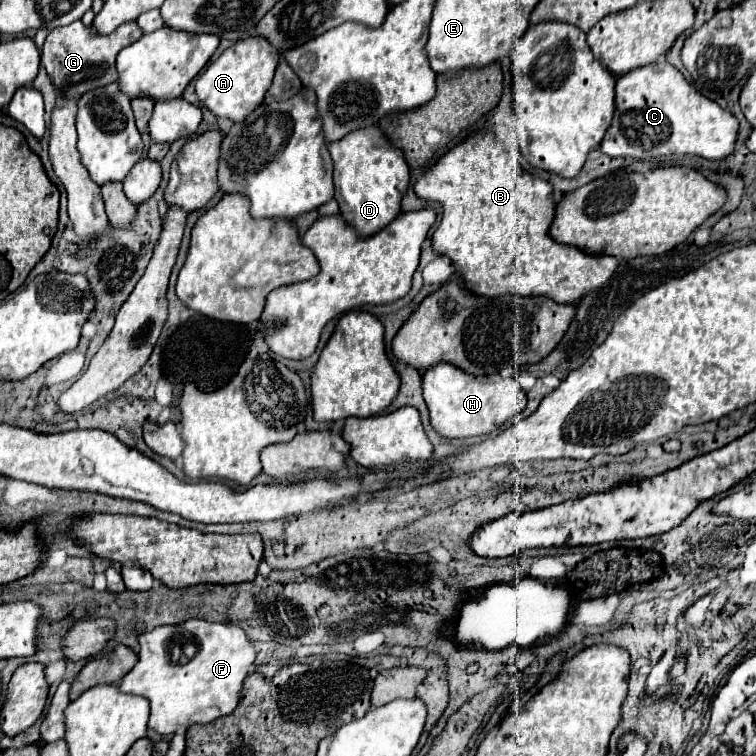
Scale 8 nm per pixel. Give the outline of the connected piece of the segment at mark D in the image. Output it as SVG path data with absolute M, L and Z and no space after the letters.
M365 127L365 131L353 131L353 135L347 135L345 139L331 143L329 153L331 153L333 165L335 165L335 171L333 171L335 201L339 203L341 217L345 219L347 225L355 227L355 231L361 237L375 235L401 213L401 199L409 187L409 167L405 163L403 151L391 147L391 143L381 135L381 131L377 127Z

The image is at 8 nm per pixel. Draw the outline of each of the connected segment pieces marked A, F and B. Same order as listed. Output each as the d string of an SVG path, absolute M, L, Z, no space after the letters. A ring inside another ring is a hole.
M249 37L237 41L233 47L225 49L217 61L209 63L209 67L199 73L195 83L199 103L215 117L231 119L235 123L245 121L245 117L263 103L265 93L273 81L277 61L277 55L269 51L269 43L265 43L265 39Z
M187 619L179 625L159 625L151 631L139 635L139 661L137 665L119 681L119 689L125 693L147 697L151 703L149 727L161 735L175 733L179 725L211 723L223 715L229 715L241 701L243 681L249 667L255 663L255 649L247 639L245 631L229 623L211 623L203 619Z
M491 133L469 137L461 145L453 147L415 183L415 195L419 199L437 201L443 207L443 219L431 239L433 251L451 259L455 273L463 279L467 291L487 299L521 295L547 297L555 303L577 305L583 297L599 291L613 277L619 263L615 257L589 257L575 247L555 243L547 235L555 215L555 203L551 201L549 193L551 185L527 173L521 167L521 161L515 161Z

